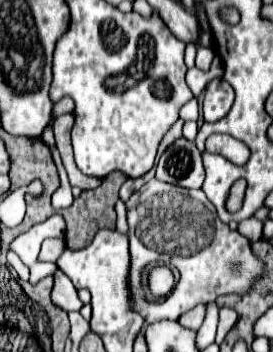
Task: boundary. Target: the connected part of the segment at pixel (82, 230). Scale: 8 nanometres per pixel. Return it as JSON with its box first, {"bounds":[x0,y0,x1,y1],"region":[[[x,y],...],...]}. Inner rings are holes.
{"bounds":[62,172,126,248],"region":[[[112,172],[102,178],[102,184],[96,190],[86,190],[74,200],[72,208],[62,210],[66,220],[66,244],[72,248],[84,248],[100,228],[114,228],[114,204],[118,202],[118,190],[124,180],[126,176],[122,172]]]}

